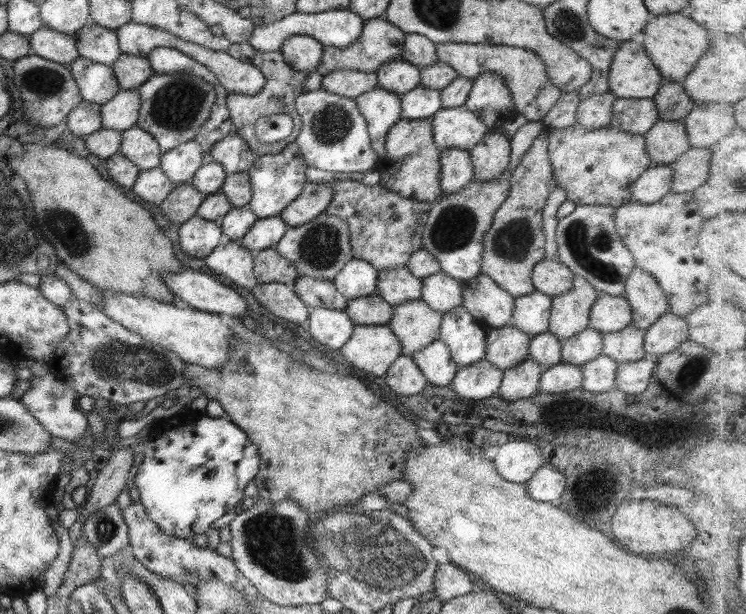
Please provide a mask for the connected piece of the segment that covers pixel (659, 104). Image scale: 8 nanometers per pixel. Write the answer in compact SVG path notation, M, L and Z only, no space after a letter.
M662 82L652 96L658 120L681 121L696 105L675 82Z

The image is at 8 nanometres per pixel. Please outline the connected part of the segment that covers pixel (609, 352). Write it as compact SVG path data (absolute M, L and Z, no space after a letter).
M630 325L615 333L602 336L601 353L617 363L636 362L645 358L643 351L644 330Z

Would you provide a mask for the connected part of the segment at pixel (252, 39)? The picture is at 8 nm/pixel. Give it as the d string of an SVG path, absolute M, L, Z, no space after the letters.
M328 10L315 14L301 14L295 11L279 20L266 25L254 26L249 38L246 40L256 52L277 52L282 42L291 36L310 36L322 46L332 46L336 49L348 47L362 31L364 20L354 12L345 10Z

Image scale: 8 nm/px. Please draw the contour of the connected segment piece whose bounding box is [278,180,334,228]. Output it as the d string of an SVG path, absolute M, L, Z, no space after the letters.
M333 180L325 183L307 182L303 185L301 194L290 202L278 217L288 227L295 228L309 222L318 214L324 212L328 202L331 202Z

